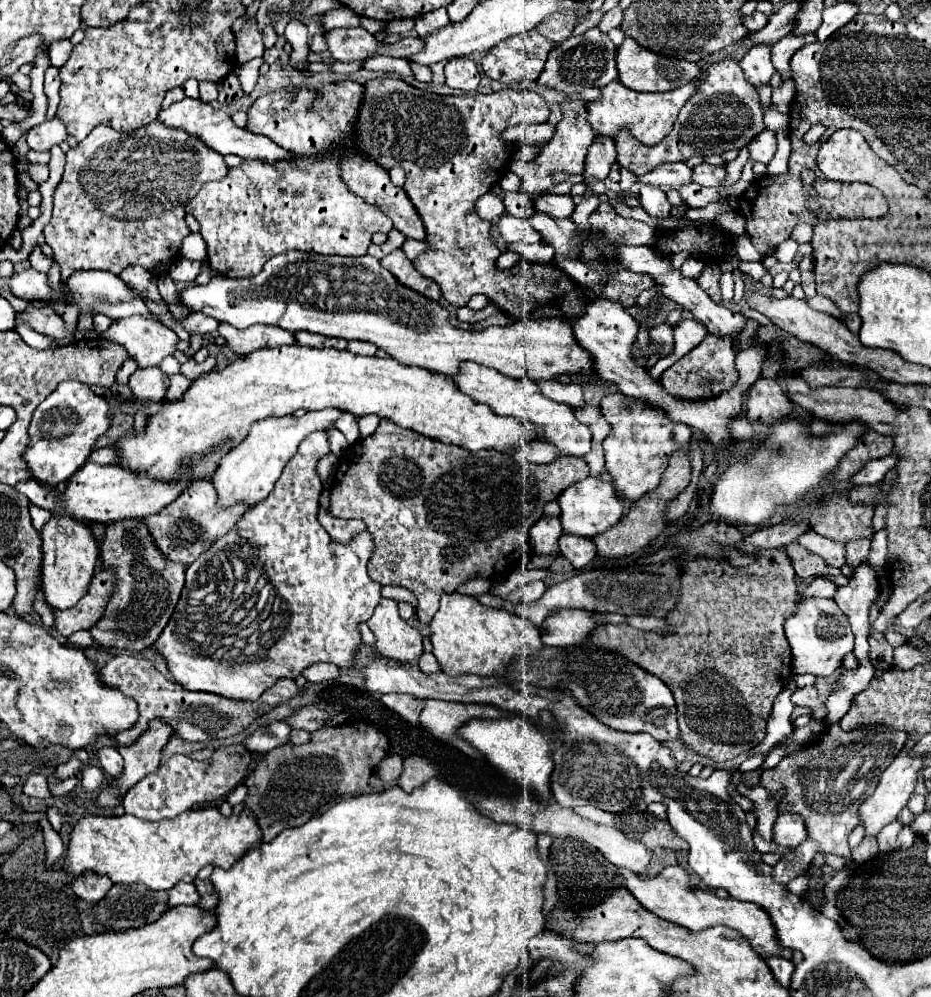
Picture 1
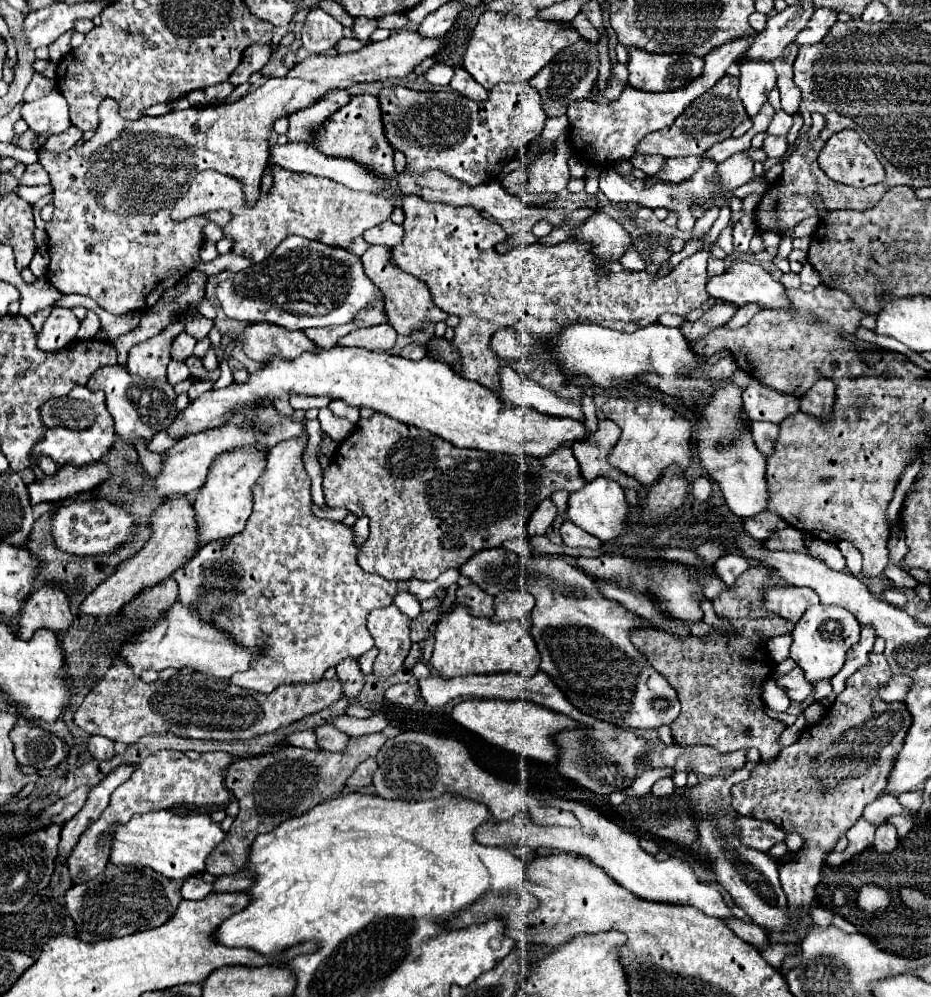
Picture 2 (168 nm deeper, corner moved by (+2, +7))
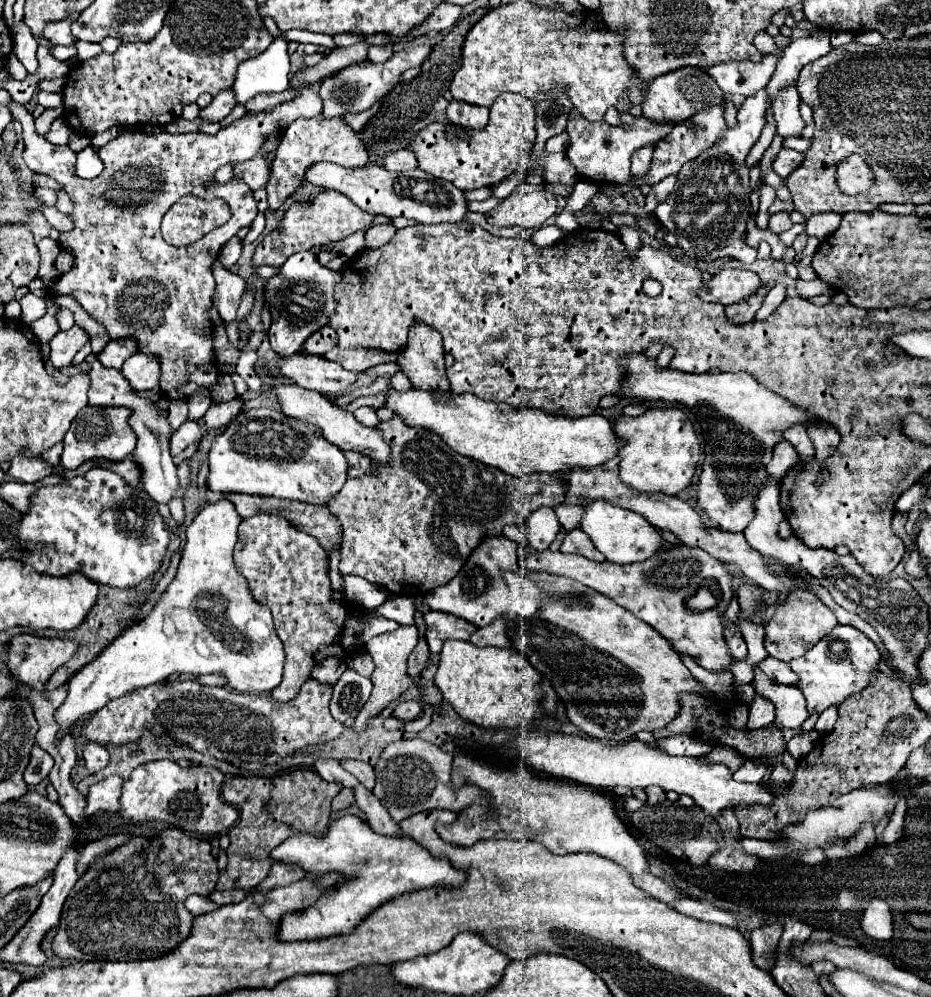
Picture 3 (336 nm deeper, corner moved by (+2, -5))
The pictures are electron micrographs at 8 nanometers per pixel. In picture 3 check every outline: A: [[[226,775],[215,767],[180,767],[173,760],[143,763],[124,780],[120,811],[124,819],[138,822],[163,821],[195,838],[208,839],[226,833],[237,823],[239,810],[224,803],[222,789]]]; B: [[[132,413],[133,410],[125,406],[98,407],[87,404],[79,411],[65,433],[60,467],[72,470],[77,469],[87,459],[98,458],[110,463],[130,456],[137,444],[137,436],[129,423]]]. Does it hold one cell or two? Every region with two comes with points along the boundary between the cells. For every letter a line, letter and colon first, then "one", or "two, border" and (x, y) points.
A: one
B: one

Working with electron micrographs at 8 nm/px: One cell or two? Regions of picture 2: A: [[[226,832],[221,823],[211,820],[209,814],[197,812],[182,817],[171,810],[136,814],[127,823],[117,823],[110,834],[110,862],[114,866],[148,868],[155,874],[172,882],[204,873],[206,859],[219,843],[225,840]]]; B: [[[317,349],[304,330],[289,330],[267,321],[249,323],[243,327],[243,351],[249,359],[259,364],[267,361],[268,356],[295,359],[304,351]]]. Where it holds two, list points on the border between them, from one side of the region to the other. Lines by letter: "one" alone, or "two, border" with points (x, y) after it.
A: one
B: one

